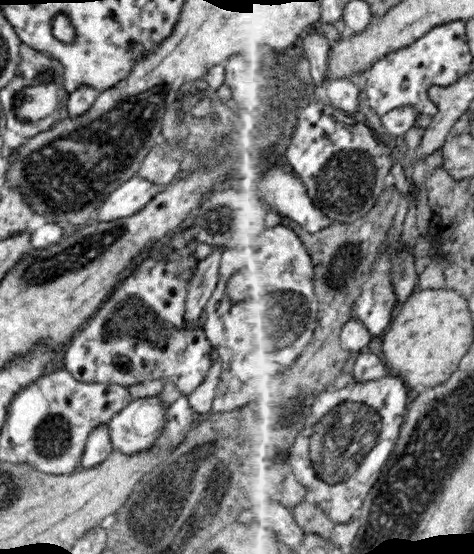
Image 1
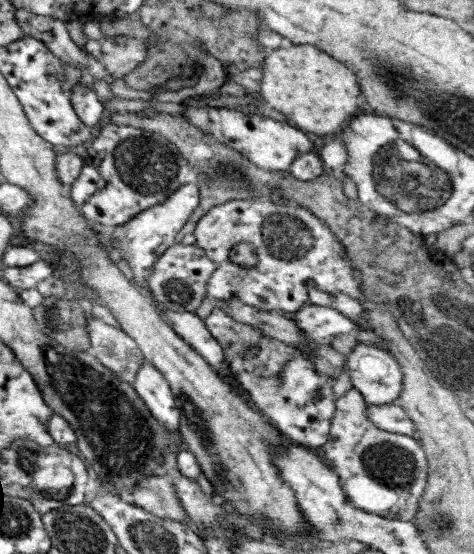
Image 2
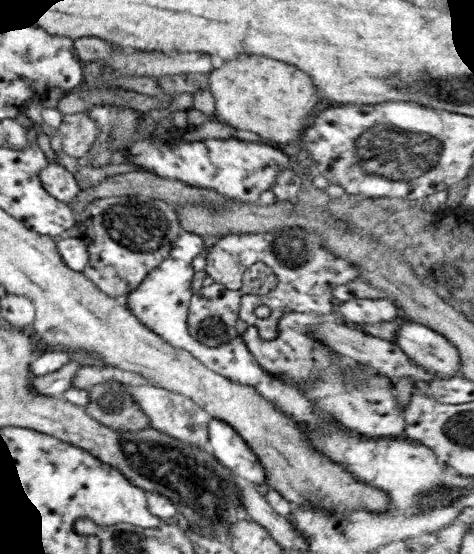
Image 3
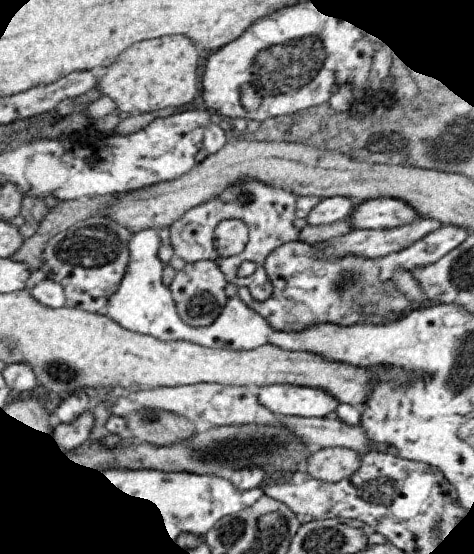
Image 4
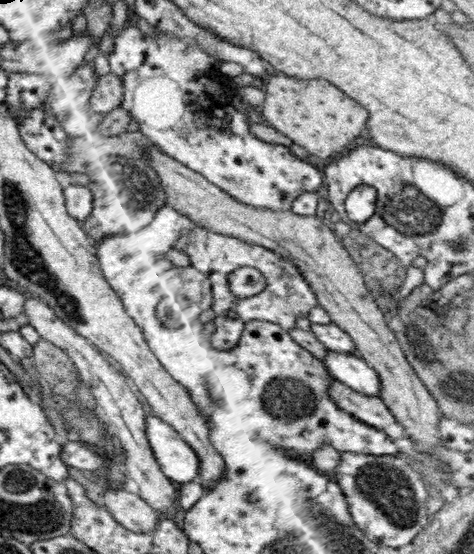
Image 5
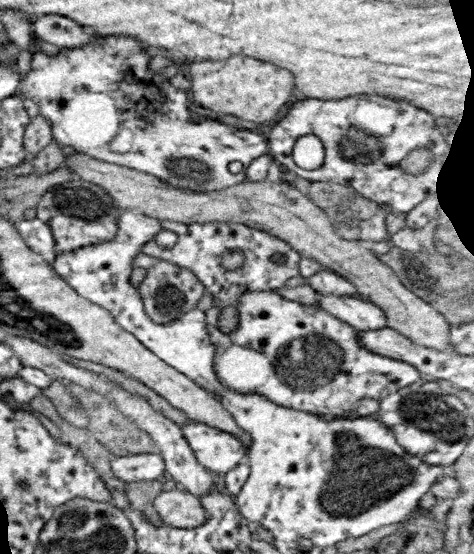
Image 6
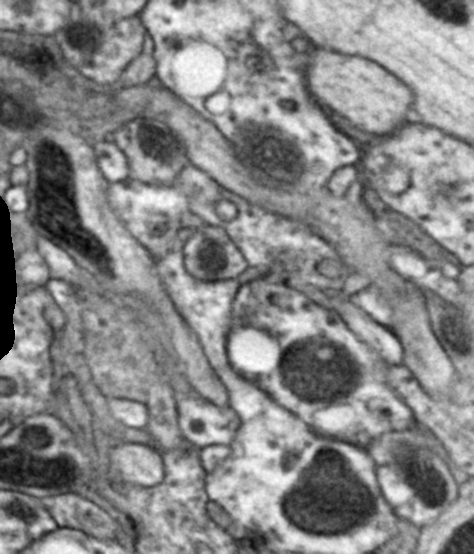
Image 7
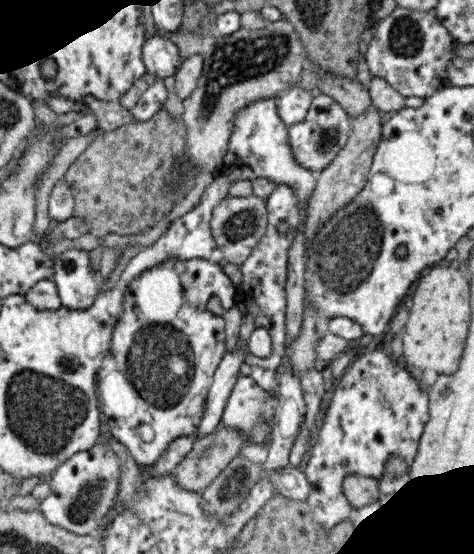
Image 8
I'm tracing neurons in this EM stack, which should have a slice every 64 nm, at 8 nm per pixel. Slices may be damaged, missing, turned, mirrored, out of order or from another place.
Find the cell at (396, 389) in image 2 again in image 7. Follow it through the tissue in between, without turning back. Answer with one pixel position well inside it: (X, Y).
(376, 336)

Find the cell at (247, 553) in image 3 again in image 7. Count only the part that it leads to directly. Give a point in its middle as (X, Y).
(142, 466)

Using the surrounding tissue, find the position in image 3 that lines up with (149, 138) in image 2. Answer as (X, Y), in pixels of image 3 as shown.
(134, 198)

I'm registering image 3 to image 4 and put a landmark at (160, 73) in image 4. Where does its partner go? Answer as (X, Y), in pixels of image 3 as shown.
(272, 97)

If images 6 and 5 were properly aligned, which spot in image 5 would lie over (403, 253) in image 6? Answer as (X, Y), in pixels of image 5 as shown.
(417, 327)

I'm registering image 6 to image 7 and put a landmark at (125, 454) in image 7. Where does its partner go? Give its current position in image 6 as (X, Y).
(160, 505)

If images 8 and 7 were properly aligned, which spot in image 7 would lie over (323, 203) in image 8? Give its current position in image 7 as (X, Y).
(217, 165)

